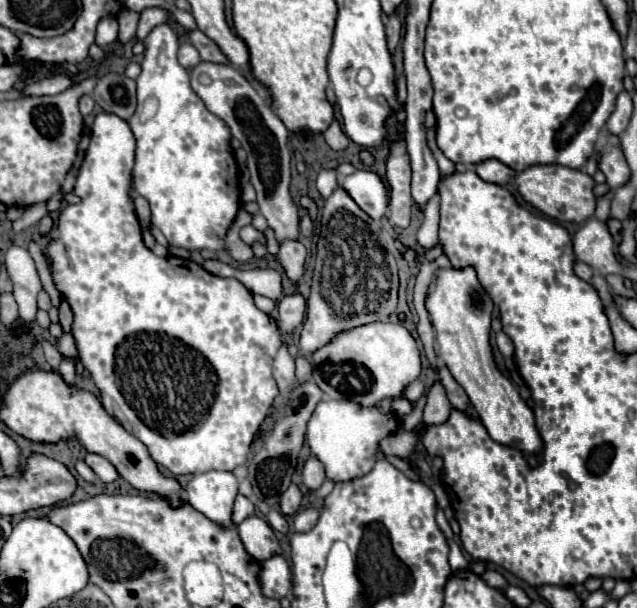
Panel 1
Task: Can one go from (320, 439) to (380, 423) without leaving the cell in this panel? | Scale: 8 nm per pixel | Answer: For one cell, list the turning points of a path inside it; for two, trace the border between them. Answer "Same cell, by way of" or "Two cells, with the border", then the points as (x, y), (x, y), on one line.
Same cell, by way of (319, 442)

